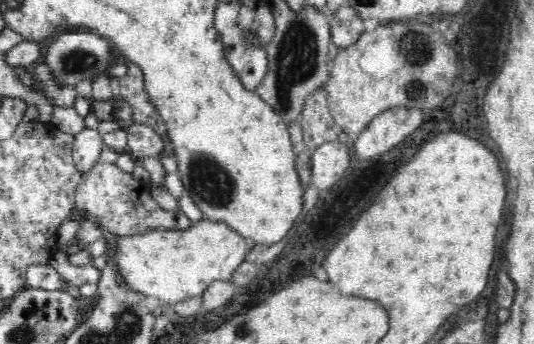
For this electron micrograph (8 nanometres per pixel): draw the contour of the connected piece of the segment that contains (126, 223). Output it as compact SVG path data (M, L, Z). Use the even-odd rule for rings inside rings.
M99 161L89 169L86 179L75 187L75 209L83 211L88 219L97 222L102 231L108 233L139 234L152 228L179 230L192 224L184 213L160 207L150 194L151 186L124 172L116 163Z

